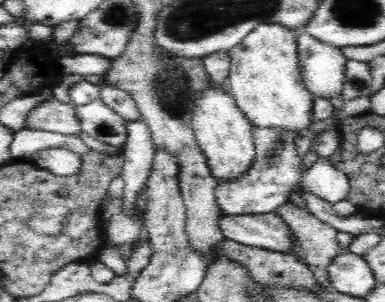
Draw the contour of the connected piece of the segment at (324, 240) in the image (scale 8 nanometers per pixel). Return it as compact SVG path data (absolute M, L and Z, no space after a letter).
M292 203L275 212L279 212L295 230L295 236L306 252L314 279L327 284L331 265L347 250L339 240L339 231L319 220L307 209L299 209Z

